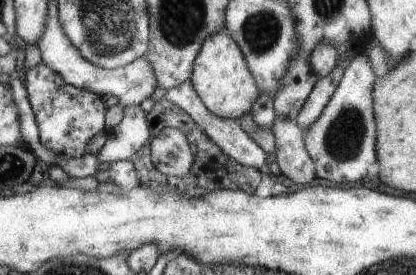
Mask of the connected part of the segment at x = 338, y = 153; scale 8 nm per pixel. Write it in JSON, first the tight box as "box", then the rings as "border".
{"box":[303,47,377,184],"border":[[[362,47],[359,50],[360,54],[356,54],[357,56],[348,64],[318,118],[310,124],[307,130],[303,131],[303,145],[308,156],[312,159],[315,176],[324,178],[328,182],[334,182],[334,184],[358,182],[367,175],[366,168],[377,160],[375,149],[376,127],[371,99],[371,86],[376,76],[368,64],[364,49],[365,47]]]}

